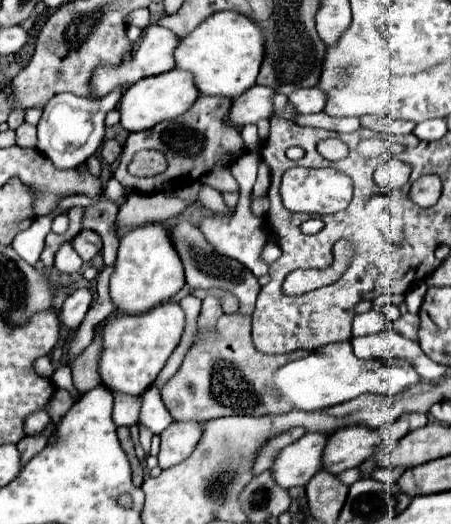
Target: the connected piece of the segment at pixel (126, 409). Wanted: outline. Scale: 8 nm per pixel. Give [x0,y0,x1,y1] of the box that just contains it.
[113,394,141,426]

